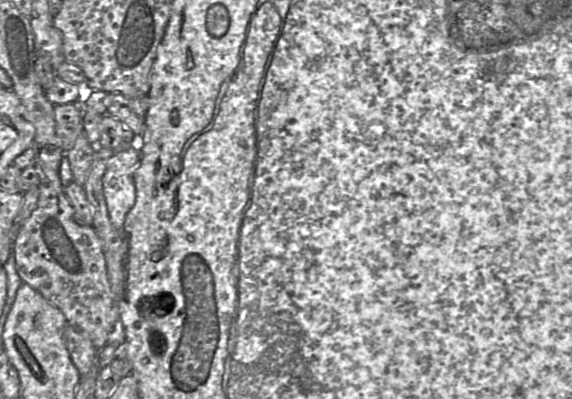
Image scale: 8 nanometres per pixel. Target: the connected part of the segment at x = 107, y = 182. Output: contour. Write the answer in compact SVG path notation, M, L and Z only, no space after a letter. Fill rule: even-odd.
M140 147L115 153L107 162L102 177L103 195L109 219L114 228L124 233L126 215L134 206L136 189L134 172L140 162Z

